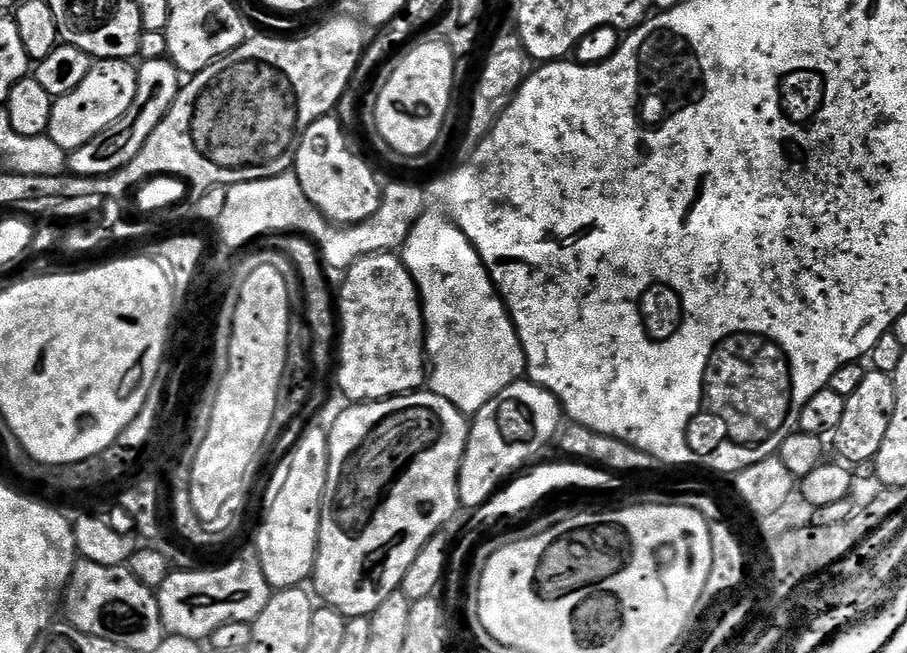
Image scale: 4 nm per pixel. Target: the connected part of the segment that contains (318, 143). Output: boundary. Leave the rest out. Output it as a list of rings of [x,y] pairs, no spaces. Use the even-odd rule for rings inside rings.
[[[329,114],[321,120],[314,121],[300,138],[300,145],[296,148],[294,171],[306,198],[310,198],[312,205],[326,219],[332,221],[333,224],[351,226],[370,218],[378,210],[382,184],[381,181],[376,181],[371,166],[348,145],[348,140],[344,135],[346,135],[346,129],[335,115]]]

